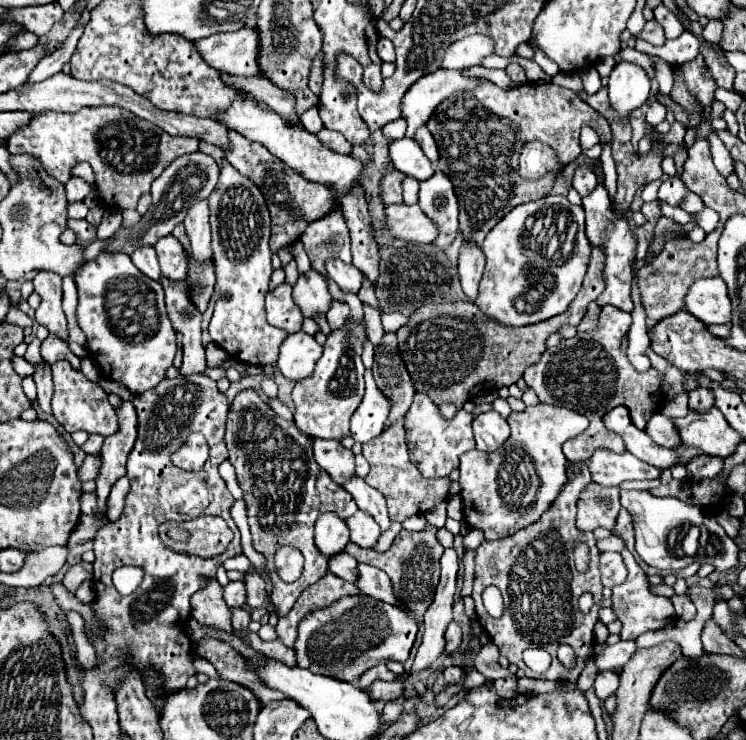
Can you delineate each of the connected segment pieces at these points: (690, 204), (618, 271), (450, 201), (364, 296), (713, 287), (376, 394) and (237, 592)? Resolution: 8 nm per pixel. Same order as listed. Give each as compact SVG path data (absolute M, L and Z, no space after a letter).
M689 192L684 200L679 205L682 209L687 211L688 213L698 213L705 209L704 202L698 195Z
M598 185L588 197L582 199L582 207L586 211L586 237L592 247L602 247L604 251L604 271L602 279L606 283L604 291L596 299L596 305L602 309L604 305L612 305L622 311L632 309L632 299L630 299L630 281L632 281L632 259L636 257L636 243L628 231L628 223L622 217L616 217L612 213L612 203L608 199L608 191L604 185Z
M436 171L428 181L420 183L420 209L438 225L436 247L446 249L458 233L458 201L452 181Z
M364 279L364 283L362 283L362 289L358 291L358 297L360 297L360 301L362 301L362 303L366 303L366 305L372 305L372 307L378 307L376 293L374 293L374 289L372 289L372 283L370 283L368 279Z
M720 277L694 281L684 295L684 309L704 325L728 323L730 321L730 299L728 289Z
M366 369L366 395L350 421L352 439L356 443L368 443L370 439L378 437L386 427L390 407L392 401L376 387L372 369Z
M234 581L224 587L224 601L228 607L244 607L244 599L246 599L246 591L242 581Z

